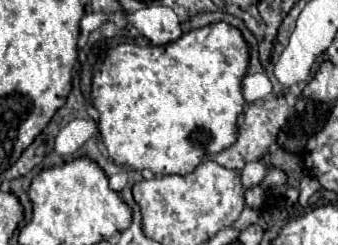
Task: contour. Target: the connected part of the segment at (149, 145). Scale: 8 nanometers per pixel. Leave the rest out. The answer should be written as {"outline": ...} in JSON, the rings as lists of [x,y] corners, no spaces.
{"outline":[[[213,22],[195,30],[185,32],[179,40],[163,44],[163,46],[137,46],[133,42],[125,42],[119,44],[115,48],[111,48],[107,52],[107,58],[101,66],[101,70],[95,72],[93,76],[93,90],[91,90],[91,100],[95,110],[99,112],[99,132],[101,132],[101,140],[109,152],[109,156],[127,168],[135,168],[135,170],[151,170],[157,176],[167,176],[167,174],[185,174],[185,172],[193,172],[193,168],[197,168],[197,164],[201,164],[209,154],[217,154],[223,152],[225,148],[233,146],[237,140],[237,118],[245,108],[245,98],[241,94],[243,90],[243,78],[247,76],[247,68],[249,68],[249,44],[245,42],[243,34],[239,32],[239,28],[227,24],[227,22]]]}

